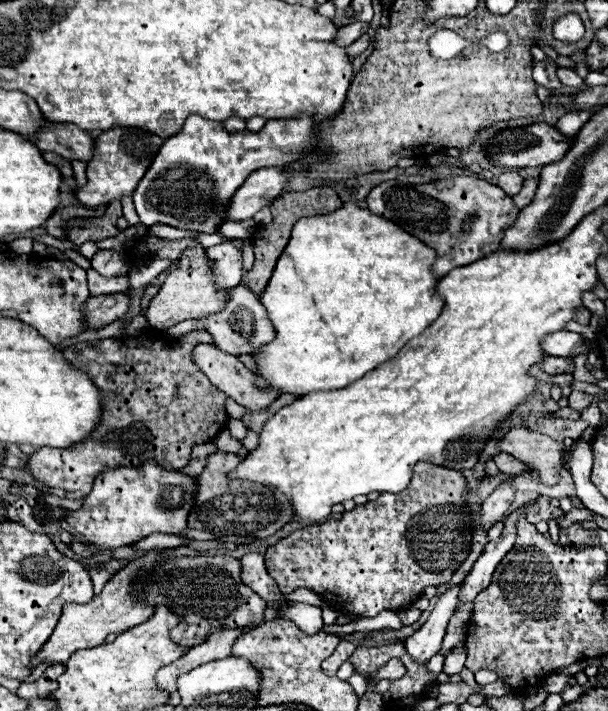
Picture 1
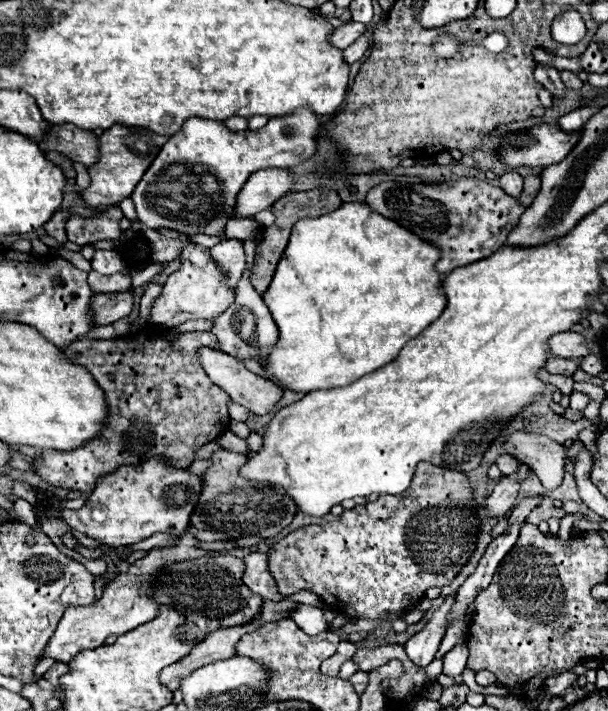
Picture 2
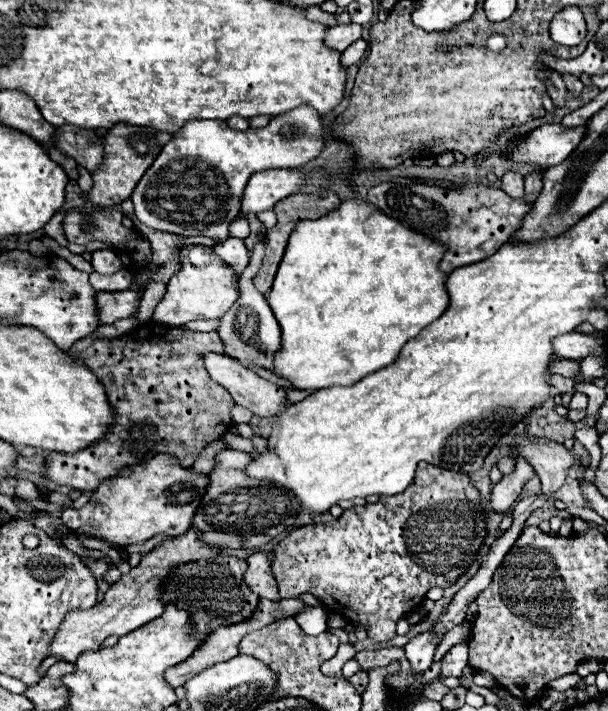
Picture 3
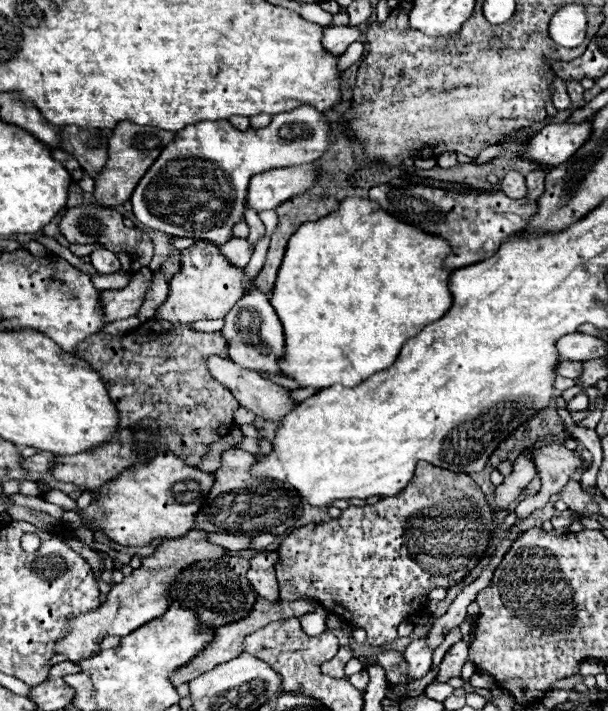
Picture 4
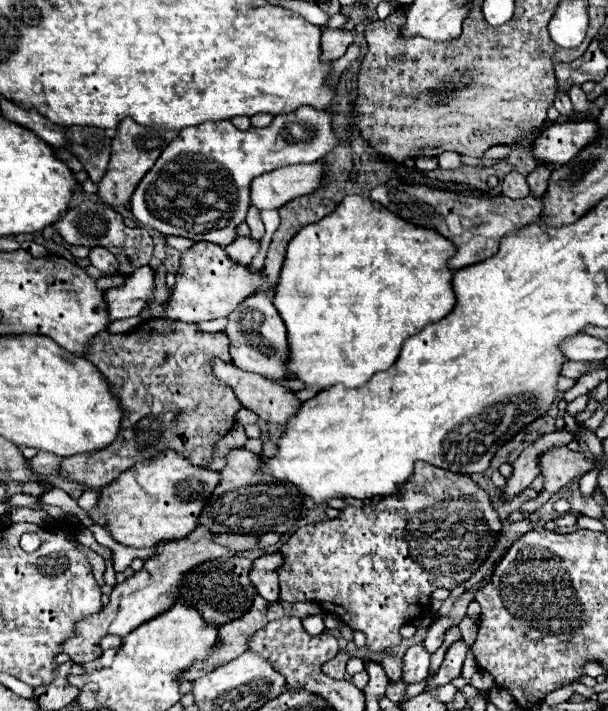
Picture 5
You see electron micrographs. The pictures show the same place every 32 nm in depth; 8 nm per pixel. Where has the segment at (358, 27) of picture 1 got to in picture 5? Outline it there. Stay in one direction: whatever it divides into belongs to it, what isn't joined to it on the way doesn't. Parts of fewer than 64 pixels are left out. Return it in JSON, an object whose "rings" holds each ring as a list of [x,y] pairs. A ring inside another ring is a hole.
{"rings":[[[326,30],[322,32],[322,40],[320,40],[320,60],[324,62],[332,62],[338,60],[340,56],[344,56],[346,48],[352,44],[354,40],[354,30],[352,32],[344,32],[344,30]]]}

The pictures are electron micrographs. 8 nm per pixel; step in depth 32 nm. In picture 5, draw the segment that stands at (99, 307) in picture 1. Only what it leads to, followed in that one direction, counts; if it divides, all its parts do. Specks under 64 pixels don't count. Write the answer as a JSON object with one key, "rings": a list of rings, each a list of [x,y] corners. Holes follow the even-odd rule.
{"rings":[[[142,266],[132,276],[126,278],[124,286],[106,290],[104,298],[108,304],[110,318],[120,320],[120,318],[138,316],[152,300],[152,294],[156,290],[154,278],[156,278],[156,270],[150,266]]]}

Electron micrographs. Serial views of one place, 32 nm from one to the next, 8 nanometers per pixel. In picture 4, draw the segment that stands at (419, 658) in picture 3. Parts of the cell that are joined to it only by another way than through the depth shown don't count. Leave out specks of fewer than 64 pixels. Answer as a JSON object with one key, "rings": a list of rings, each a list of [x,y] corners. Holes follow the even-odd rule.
{"rings":[[[426,638],[422,640],[414,640],[406,652],[404,652],[404,660],[408,664],[408,680],[420,680],[428,674],[430,666],[432,666],[432,650],[428,650],[426,646]]]}

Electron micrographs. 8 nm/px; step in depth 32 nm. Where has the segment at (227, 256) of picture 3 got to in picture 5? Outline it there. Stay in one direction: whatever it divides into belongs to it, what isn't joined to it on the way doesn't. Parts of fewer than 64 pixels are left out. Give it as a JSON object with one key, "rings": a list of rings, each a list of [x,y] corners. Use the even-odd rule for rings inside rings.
{"rings":[[[240,236],[236,238],[228,248],[224,248],[228,252],[228,256],[232,256],[232,260],[240,262],[240,264],[250,264],[252,258],[258,254],[260,250],[260,240],[254,240],[250,236]]]}

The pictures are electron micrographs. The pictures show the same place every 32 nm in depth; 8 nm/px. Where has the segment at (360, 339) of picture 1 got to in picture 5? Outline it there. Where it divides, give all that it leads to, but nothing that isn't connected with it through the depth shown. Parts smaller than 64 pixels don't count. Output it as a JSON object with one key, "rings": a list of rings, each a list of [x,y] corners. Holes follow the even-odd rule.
{"rings":[[[344,196],[344,200],[338,204],[338,208],[324,216],[324,220],[304,226],[304,230],[298,232],[296,240],[292,240],[292,244],[288,246],[288,254],[286,254],[286,262],[282,266],[280,272],[280,280],[278,280],[278,290],[274,296],[274,306],[280,312],[286,328],[288,328],[288,342],[290,342],[290,360],[286,364],[286,368],[290,372],[296,374],[298,380],[302,380],[308,386],[334,386],[334,384],[344,384],[348,388],[360,388],[364,386],[364,382],[368,382],[376,372],[380,370],[388,370],[398,354],[400,354],[400,346],[404,344],[406,338],[410,338],[412,334],[418,334],[424,326],[438,322],[442,318],[448,316],[448,312],[454,310],[456,304],[456,294],[452,290],[452,270],[448,270],[448,260],[452,258],[452,254],[456,252],[454,244],[448,242],[448,238],[442,238],[436,230],[430,228],[422,228],[416,224],[410,224],[408,220],[402,220],[400,216],[392,214],[390,210],[384,210],[382,204],[364,198],[364,196]]]}

